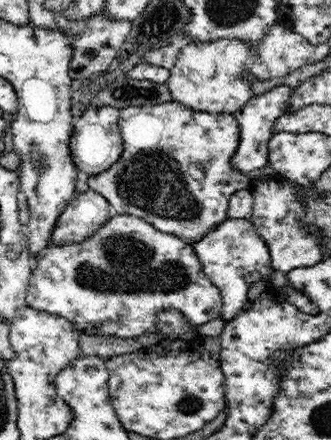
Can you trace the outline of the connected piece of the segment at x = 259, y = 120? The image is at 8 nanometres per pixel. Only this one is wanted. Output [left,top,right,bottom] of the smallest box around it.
[232,86,292,173]

